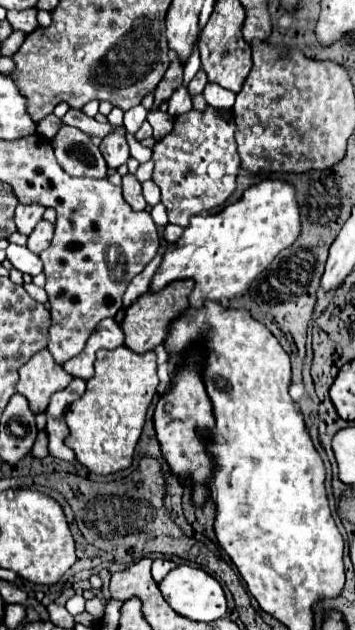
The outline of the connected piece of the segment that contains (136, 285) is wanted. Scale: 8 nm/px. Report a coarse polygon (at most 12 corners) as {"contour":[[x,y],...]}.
{"contour":[[163,252],[145,266],[127,286],[123,306],[149,290],[155,272],[159,270]]}

